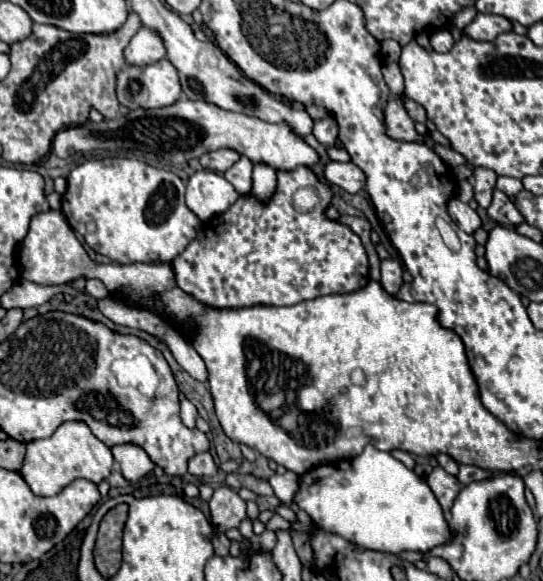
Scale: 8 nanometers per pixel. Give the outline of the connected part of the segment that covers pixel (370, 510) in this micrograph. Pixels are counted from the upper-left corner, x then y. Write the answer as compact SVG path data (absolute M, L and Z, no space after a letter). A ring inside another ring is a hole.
M371 444L353 460L323 464L303 474L295 502L309 512L321 530L339 534L367 550L389 554L403 550L427 552L449 544L455 536L425 478L417 476L389 452L375 450Z

